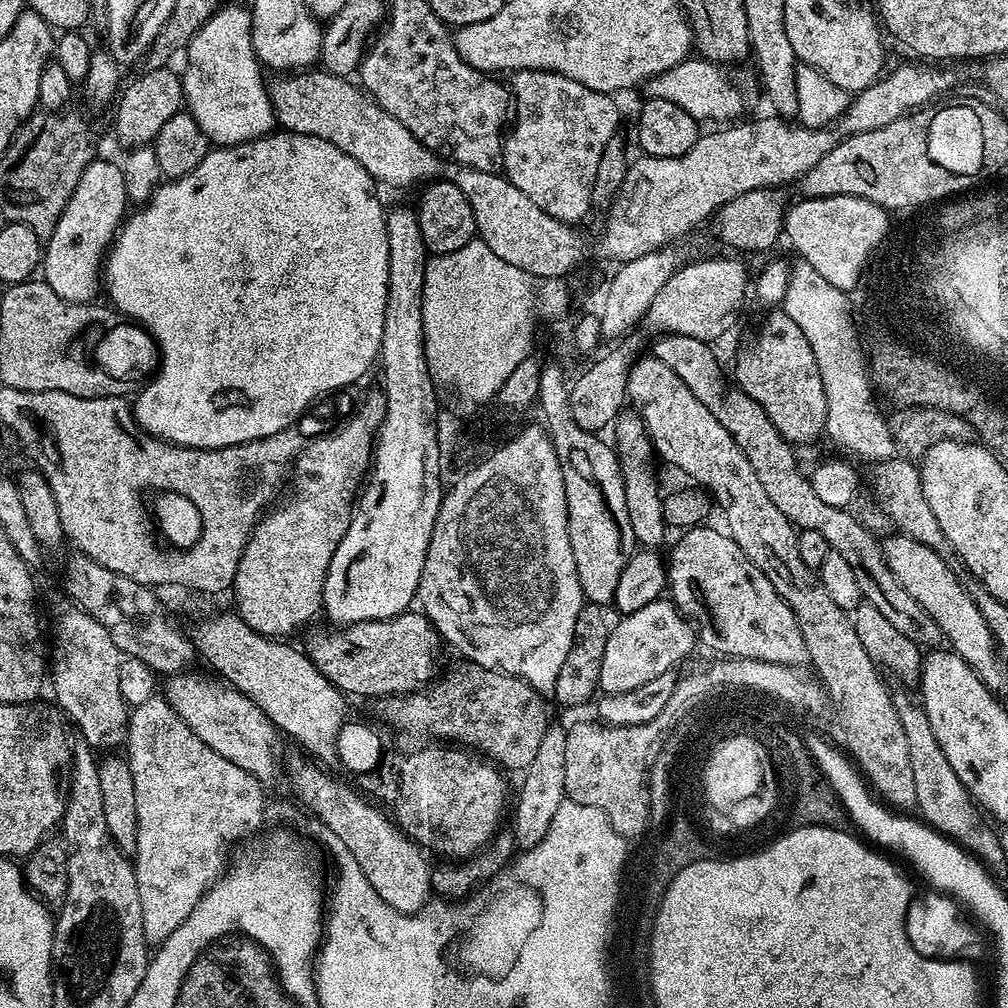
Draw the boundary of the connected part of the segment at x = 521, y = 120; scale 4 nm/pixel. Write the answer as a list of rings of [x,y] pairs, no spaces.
[[[522,70],[511,77],[510,92],[514,97],[514,116],[516,125],[507,133],[504,142],[503,175],[528,194],[531,201],[548,210],[556,208],[592,208],[591,191],[594,189],[594,178],[598,162],[607,140],[620,128],[620,112],[611,95],[595,92],[557,72],[542,70]]]

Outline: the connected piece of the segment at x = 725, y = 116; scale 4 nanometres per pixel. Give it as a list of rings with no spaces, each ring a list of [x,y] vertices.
[[[690,56],[678,66],[671,67],[658,76],[652,76],[642,86],[643,95],[647,99],[658,99],[674,102],[681,106],[688,114],[698,122],[704,120],[720,120],[716,122],[730,122],[746,106],[746,94],[742,87],[738,86],[721,65],[715,61],[705,60],[701,56]]]

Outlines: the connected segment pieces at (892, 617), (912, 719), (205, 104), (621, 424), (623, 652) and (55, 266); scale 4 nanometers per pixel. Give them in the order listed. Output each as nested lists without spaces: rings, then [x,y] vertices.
[[[667,334],[661,335],[657,340],[660,341],[650,348],[651,355],[666,362],[666,366],[670,366],[670,370],[674,370],[674,374],[678,374],[678,378],[682,378],[686,386],[690,386],[694,398],[698,398],[698,402],[702,402],[702,406],[706,406],[706,410],[710,410],[710,414],[714,414],[714,418],[718,418],[718,422],[726,426],[734,442],[738,442],[742,454],[750,458],[750,466],[754,466],[754,474],[758,474],[770,502],[774,502],[774,506],[778,506],[778,510],[782,510],[782,514],[786,514],[786,518],[791,524],[796,525],[797,529],[818,531],[826,538],[831,551],[846,558],[850,569],[854,570],[855,582],[858,582],[863,599],[881,611],[890,626],[921,647],[930,648],[937,645],[934,643],[940,642],[942,638],[940,628],[918,606],[918,602],[914,602],[914,598],[906,594],[902,582],[894,578],[884,557],[881,543],[872,537],[871,530],[862,521],[851,516],[848,508],[830,506],[827,502],[822,502],[818,494],[814,494],[811,479],[800,469],[800,464],[792,453],[795,452],[793,445],[784,440],[782,434],[778,434],[766,410],[762,410],[758,402],[754,402],[739,388],[730,384],[727,388],[728,384],[724,381],[720,364],[712,353],[713,345],[707,340]]]
[[[900,691],[904,692],[892,692],[892,701],[898,710],[898,722],[902,722],[902,730],[906,733],[906,750],[910,750],[910,771],[914,774],[915,807],[920,808],[919,815],[923,823],[935,828],[941,836],[959,844],[964,851],[971,852],[985,865],[1002,863],[1004,848],[1000,845],[1000,836],[982,815],[966,786],[962,786],[958,774],[954,774],[954,766],[950,766],[946,754],[942,754],[942,746],[938,746],[938,738],[934,738],[934,730],[930,730],[930,718],[926,718],[924,705],[914,699],[913,693],[912,696],[908,693],[911,691]]]
[[[227,4],[217,8],[189,40],[188,65],[182,68],[186,111],[216,146],[256,140],[277,127],[265,73],[252,45],[252,13],[245,5]]]
[[[634,410],[621,411],[614,421],[615,428],[616,440],[614,439],[614,447],[616,449],[616,457],[620,460],[620,476],[624,480],[624,493],[626,494],[626,514],[630,514],[630,526],[634,530],[634,538],[637,545],[643,546],[645,549],[659,549],[661,547],[659,544],[664,540],[666,525],[664,523],[662,491],[660,492],[660,484],[656,481],[656,468],[652,465],[652,460],[654,461],[652,440],[648,436],[648,431],[642,422],[642,418]]]
[[[661,598],[650,602],[646,606],[642,606],[642,610],[634,610],[634,614],[629,616],[620,616],[619,619],[611,625],[610,631],[608,633],[608,641],[606,642],[606,654],[602,654],[602,674],[600,675],[600,687],[599,691],[604,694],[626,694],[626,690],[635,690],[636,687],[642,686],[645,682],[650,682],[650,678],[658,678],[658,674],[666,674],[677,666],[676,663],[679,660],[684,660],[692,652],[692,647],[697,647],[698,637],[694,631],[693,625],[689,623],[683,614],[677,610],[676,605],[672,603],[671,599]]]
[[[92,159],[86,170],[82,170],[82,178],[78,178],[78,186],[74,186],[74,194],[70,194],[70,202],[66,202],[66,210],[62,210],[54,234],[42,252],[42,279],[58,298],[79,304],[97,299],[96,291],[102,288],[102,265],[106,253],[129,208],[123,167],[117,161],[115,164],[112,160]]]

